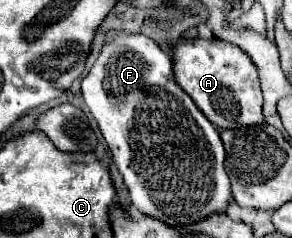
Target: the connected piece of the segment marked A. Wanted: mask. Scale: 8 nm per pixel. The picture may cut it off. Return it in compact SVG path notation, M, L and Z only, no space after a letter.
M193 40L175 44L173 74L179 86L197 102L197 108L217 126L217 130L235 130L263 126L261 88L255 64L235 44L219 40Z

